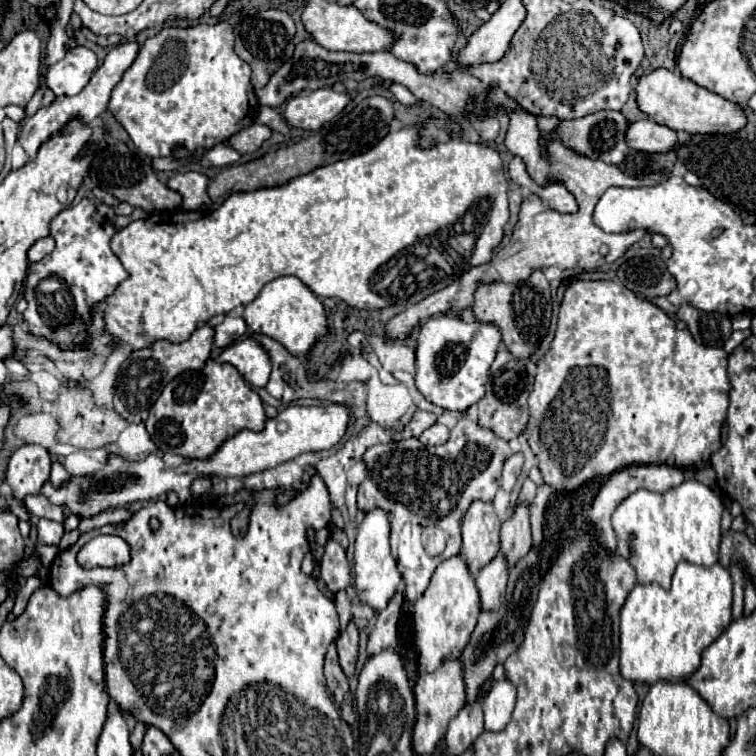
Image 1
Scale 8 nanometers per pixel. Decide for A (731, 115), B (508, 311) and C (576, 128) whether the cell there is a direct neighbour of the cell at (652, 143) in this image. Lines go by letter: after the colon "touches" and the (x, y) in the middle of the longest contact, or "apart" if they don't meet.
A: touches (661, 124)
B: apart
C: touches (625, 138)

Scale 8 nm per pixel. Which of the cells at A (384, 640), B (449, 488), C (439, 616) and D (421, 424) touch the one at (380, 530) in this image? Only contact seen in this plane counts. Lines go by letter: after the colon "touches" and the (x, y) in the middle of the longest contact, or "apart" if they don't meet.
A: touches (387, 603)
B: touches (389, 540)
C: apart
D: apart

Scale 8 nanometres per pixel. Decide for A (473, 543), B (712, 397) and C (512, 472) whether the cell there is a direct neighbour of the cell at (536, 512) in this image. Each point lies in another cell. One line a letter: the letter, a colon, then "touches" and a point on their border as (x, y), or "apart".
A: apart
B: touches (550, 487)
C: apart

